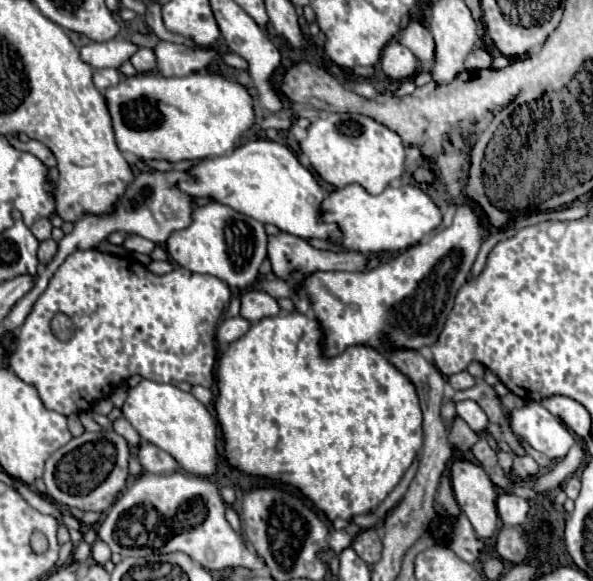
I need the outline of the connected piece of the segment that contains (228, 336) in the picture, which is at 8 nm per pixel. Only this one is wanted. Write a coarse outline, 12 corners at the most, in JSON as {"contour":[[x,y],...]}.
{"contour":[[225,318],[217,328],[219,348],[241,338],[251,322]]}

